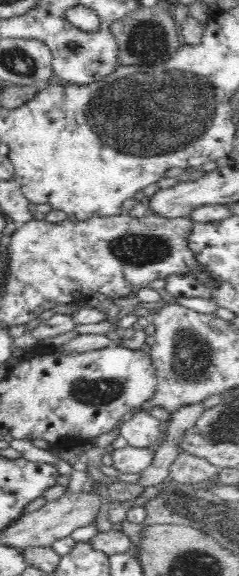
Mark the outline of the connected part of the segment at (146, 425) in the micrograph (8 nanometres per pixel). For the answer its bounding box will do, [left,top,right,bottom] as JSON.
[120,410,160,448]

